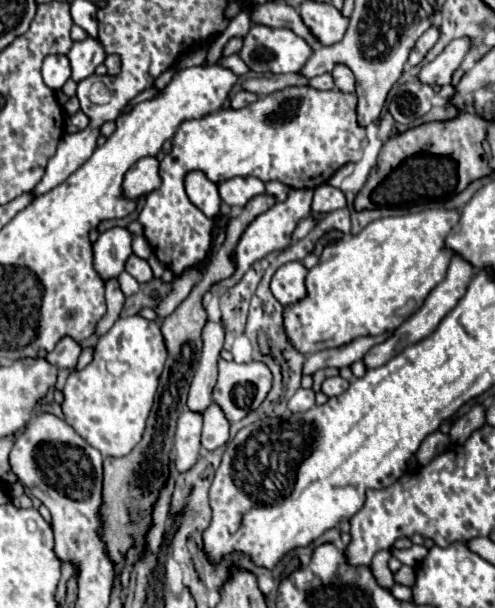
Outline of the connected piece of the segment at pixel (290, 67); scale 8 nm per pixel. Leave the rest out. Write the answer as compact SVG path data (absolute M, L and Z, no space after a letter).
M254 24L250 28L250 32L244 36L244 48L242 48L240 56L248 64L248 68L254 70L254 72L280 74L280 72L302 70L304 64L308 62L308 58L312 56L312 52L314 52L312 46L302 36L296 36L288 28L268 28L268 26Z

